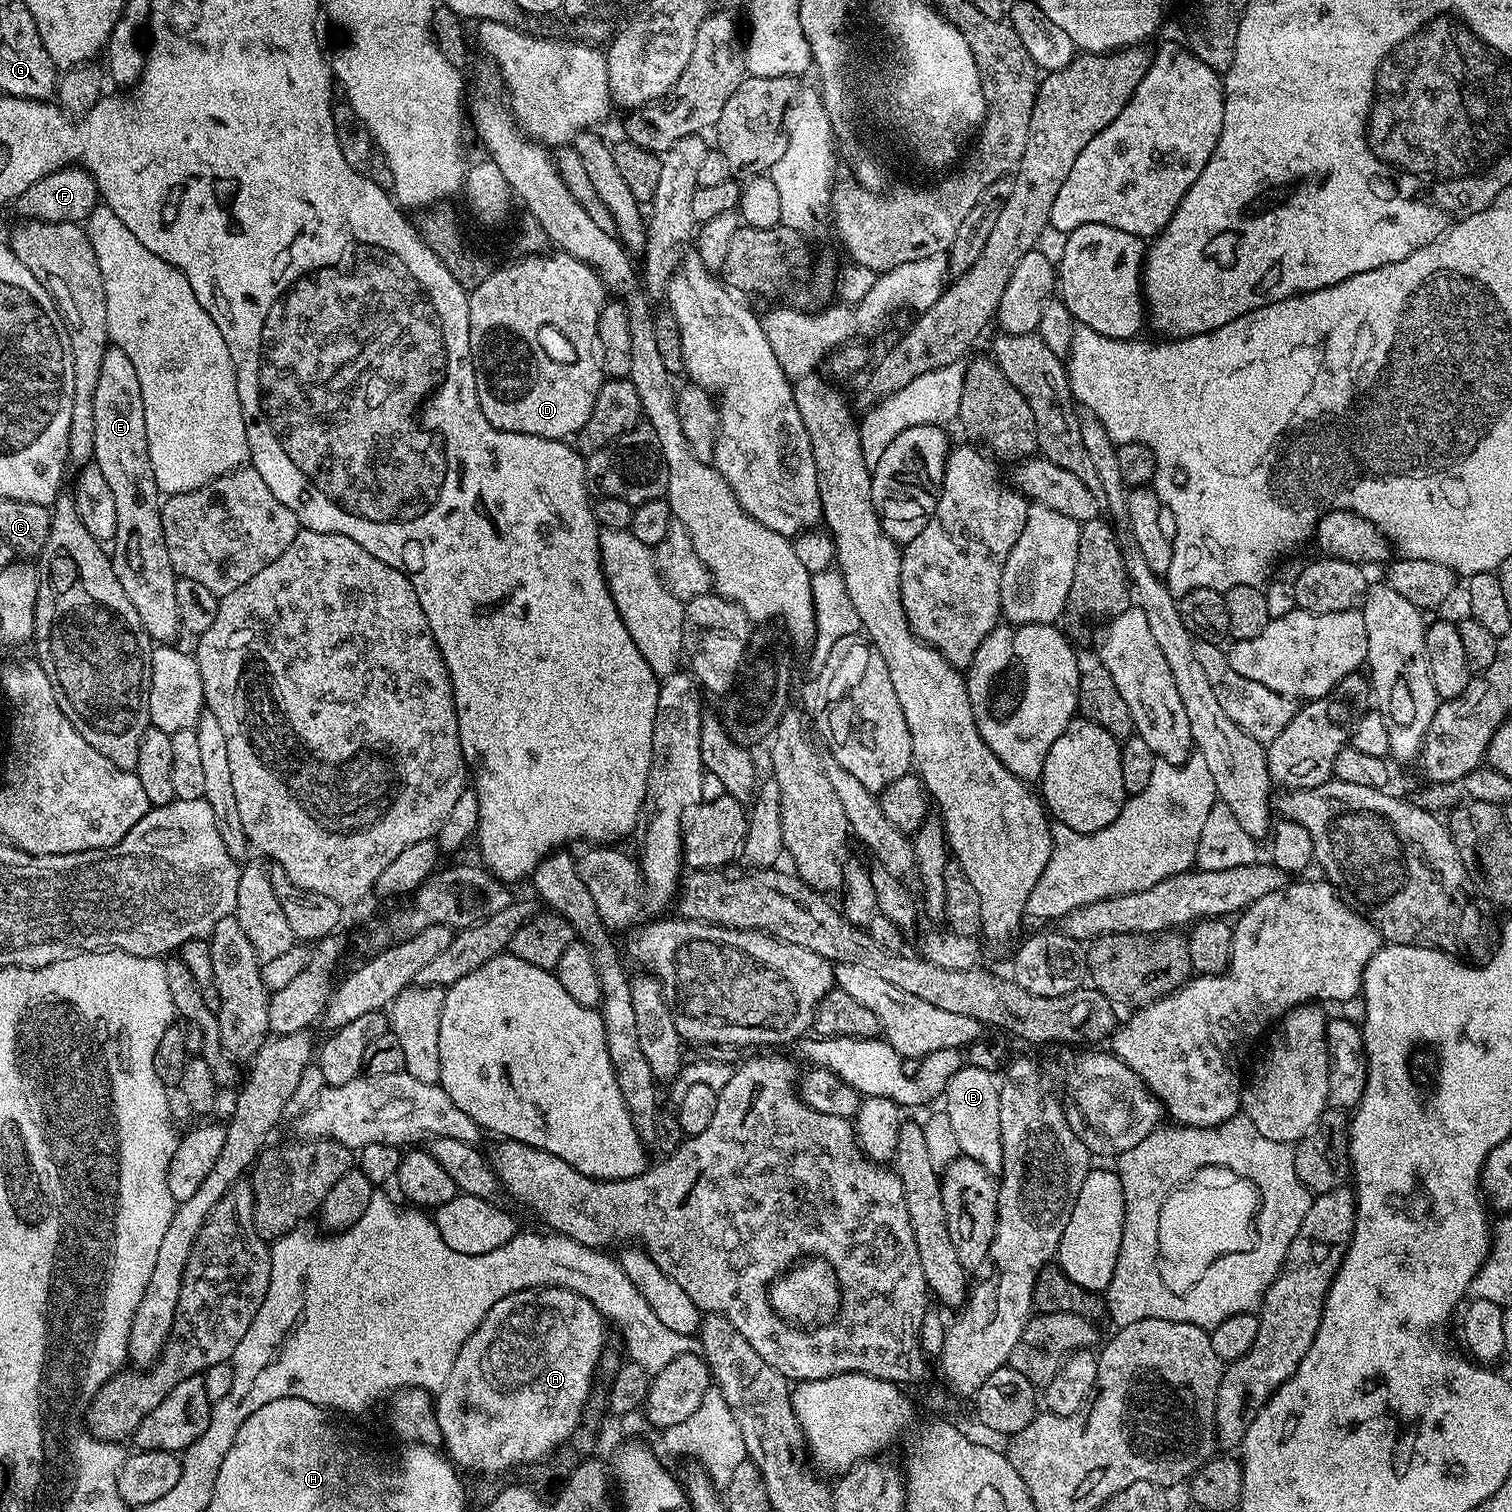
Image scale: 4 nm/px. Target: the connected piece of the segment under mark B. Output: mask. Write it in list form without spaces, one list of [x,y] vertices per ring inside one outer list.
[[[962,1067],[945,1086],[942,1103],[944,1102],[945,1106],[948,1107],[946,1115],[950,1122],[950,1130],[954,1130],[954,1138],[958,1138],[961,1153],[981,1164],[988,1172],[999,1174],[1002,1170],[1002,1126],[998,1122],[1000,1080],[997,1077],[992,1077],[992,1074],[987,1068]]]

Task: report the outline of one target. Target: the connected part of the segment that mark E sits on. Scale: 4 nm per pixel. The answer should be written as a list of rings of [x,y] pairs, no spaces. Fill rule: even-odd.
[[[115,346],[108,347],[102,358],[98,386],[94,389],[94,465],[114,494],[117,530],[110,537],[110,555],[114,574],[118,574],[118,586],[126,590],[126,598],[130,598],[134,610],[138,610],[138,618],[148,639],[157,645],[172,644],[175,636],[182,632],[176,597],[178,577],[170,562],[170,550],[166,550],[166,534],[162,530],[162,494],[158,490],[158,482],[154,482],[154,466],[150,466],[142,386],[138,386],[138,374],[134,370],[134,362],[130,362],[130,354]]]

